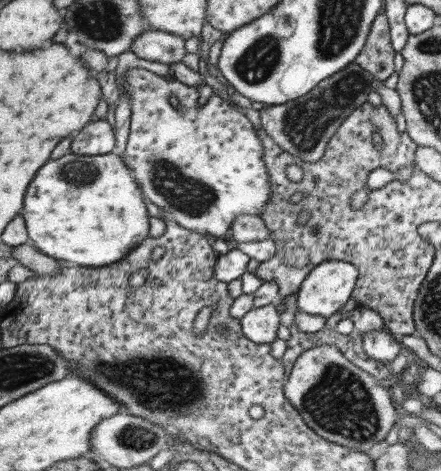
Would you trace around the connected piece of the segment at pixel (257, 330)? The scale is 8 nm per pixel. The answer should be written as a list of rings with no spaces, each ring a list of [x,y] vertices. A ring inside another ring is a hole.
[[[276,304],[252,309],[240,319],[242,333],[255,344],[270,345],[277,340],[280,320]]]

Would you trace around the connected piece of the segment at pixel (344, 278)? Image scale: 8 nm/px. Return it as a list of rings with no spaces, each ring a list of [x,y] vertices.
[[[329,260],[317,264],[303,279],[298,293],[298,309],[328,319],[352,297],[358,268],[350,262]]]

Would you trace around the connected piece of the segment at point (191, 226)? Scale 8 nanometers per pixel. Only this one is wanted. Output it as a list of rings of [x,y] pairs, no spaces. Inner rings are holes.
[[[132,68],[124,74],[124,84],[122,84],[122,90],[119,90],[121,96],[129,96],[131,98],[130,103],[130,126],[129,137],[126,143],[123,159],[126,165],[132,169],[134,173],[134,179],[138,181],[140,189],[142,189],[143,195],[146,199],[153,202],[158,207],[164,210],[164,212],[176,221],[182,228],[192,230],[198,234],[212,234],[212,236],[224,236],[232,224],[234,224],[234,218],[238,218],[238,214],[252,214],[252,216],[259,216],[264,212],[268,200],[272,196],[272,185],[270,185],[270,175],[268,175],[268,167],[264,163],[264,145],[262,140],[258,137],[258,133],[254,124],[244,115],[240,110],[234,108],[229,100],[221,98],[217,95],[212,95],[208,103],[202,107],[199,107],[197,101],[201,95],[198,87],[190,86],[188,84],[182,84],[182,82],[174,78],[162,78],[158,74],[154,74],[149,70],[143,68]],[[172,96],[180,100],[180,109],[174,108],[170,104],[170,98]]]

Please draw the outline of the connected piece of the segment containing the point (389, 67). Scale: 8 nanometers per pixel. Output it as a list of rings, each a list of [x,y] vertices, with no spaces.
[[[379,14],[370,27],[366,44],[354,62],[358,63],[371,76],[386,80],[394,74],[394,56],[389,33],[389,22],[385,14]]]

